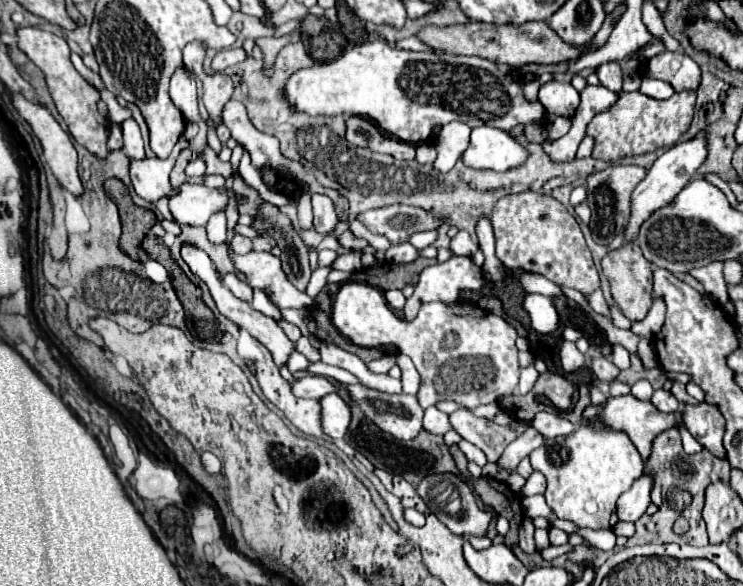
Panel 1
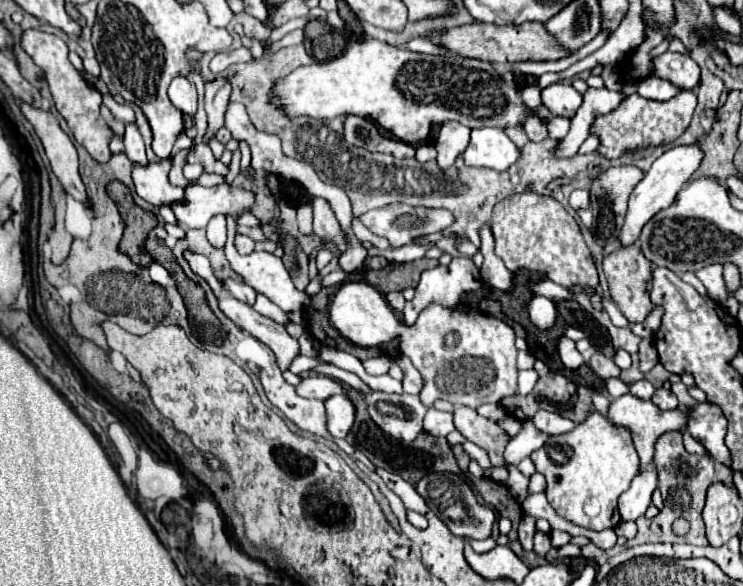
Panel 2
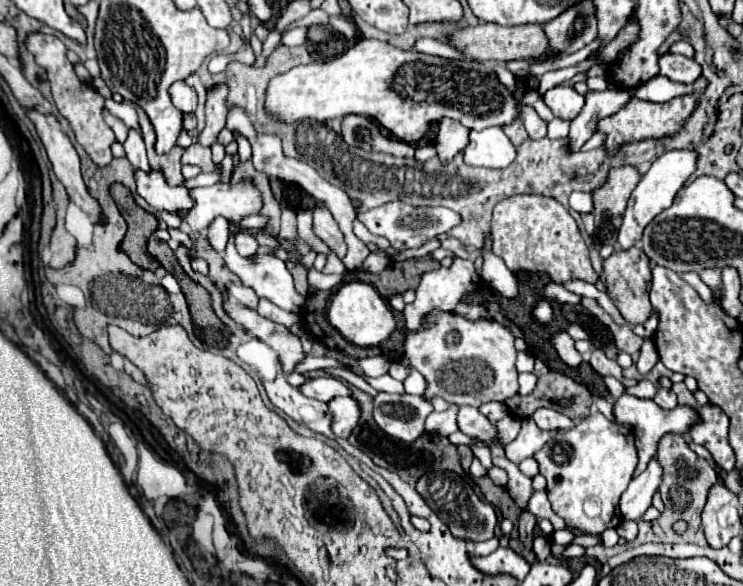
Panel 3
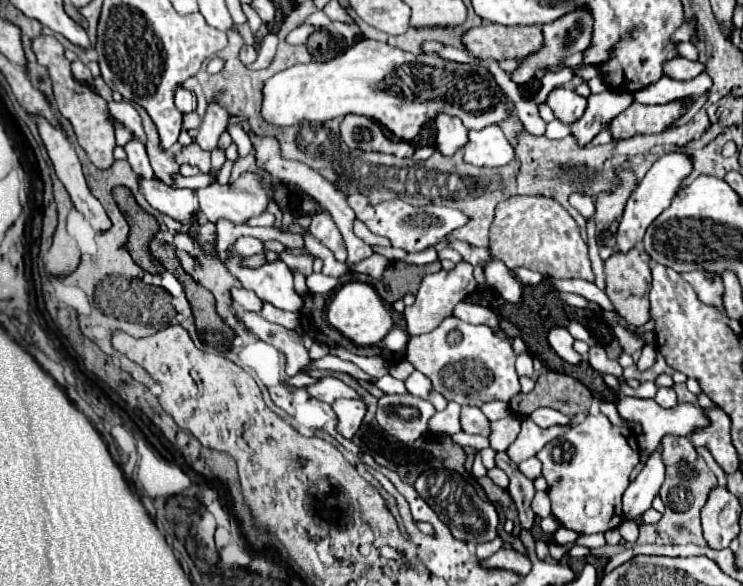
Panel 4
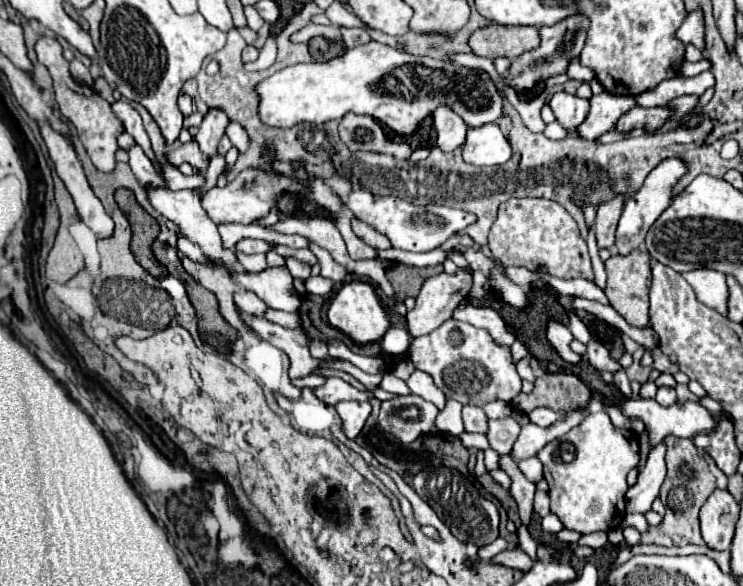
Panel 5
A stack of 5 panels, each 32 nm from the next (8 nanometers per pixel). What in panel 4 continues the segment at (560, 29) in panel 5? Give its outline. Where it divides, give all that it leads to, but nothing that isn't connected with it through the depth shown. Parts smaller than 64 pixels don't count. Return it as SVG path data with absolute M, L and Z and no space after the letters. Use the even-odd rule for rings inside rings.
M576 8L574 12L568 12L550 24L544 24L542 32L544 32L544 48L540 52L536 52L536 56L524 58L524 66L520 66L516 72L512 72L512 80L516 84L528 84L536 76L536 70L560 70L562 60L566 56L588 48L592 34L594 34L594 18L588 8Z

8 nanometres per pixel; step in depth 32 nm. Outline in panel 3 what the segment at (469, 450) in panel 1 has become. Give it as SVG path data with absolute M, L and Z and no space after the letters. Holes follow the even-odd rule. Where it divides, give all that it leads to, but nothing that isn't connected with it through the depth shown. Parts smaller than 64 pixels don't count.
M468 444L468 448L472 450L474 458L478 458L480 464L482 464L486 470L492 466L492 460L490 460L490 452L488 452L488 448L484 448L484 446L474 446L474 444Z

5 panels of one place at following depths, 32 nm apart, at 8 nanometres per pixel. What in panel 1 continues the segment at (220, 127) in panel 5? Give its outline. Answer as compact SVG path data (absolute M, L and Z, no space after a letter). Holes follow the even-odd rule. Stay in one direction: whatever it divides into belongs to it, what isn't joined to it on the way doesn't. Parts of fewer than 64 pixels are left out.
M216 72L216 74L202 74L200 80L204 84L204 94L202 94L204 106L210 114L210 118L214 120L214 124L218 126L220 124L220 108L232 98L232 92L234 92L232 78L228 74Z

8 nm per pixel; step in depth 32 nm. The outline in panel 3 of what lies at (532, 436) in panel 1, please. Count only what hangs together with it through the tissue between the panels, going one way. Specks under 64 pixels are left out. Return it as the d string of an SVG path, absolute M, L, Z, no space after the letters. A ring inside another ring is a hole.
M532 418L522 420L520 434L506 446L506 458L514 464L520 464L524 458L530 458L534 452L538 452L552 436L554 432L540 432Z

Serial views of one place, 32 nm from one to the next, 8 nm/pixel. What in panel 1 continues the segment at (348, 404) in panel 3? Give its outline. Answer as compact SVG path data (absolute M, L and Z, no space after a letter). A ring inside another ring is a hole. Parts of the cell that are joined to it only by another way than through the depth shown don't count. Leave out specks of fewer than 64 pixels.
M326 394L318 402L320 402L322 432L330 438L342 438L350 424L348 404L338 394Z

